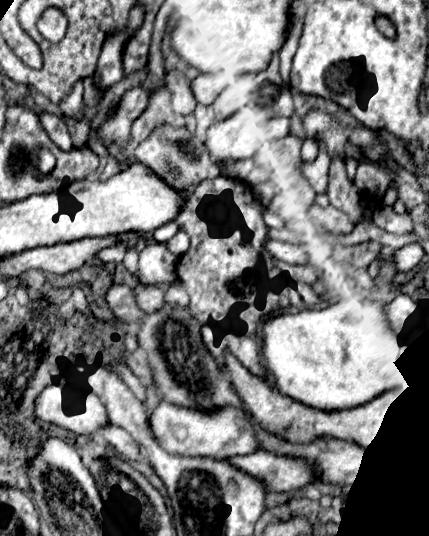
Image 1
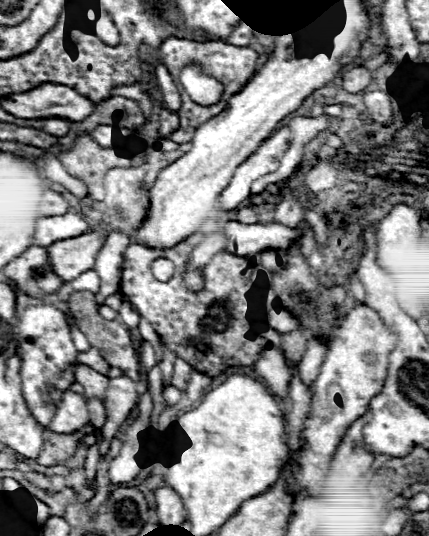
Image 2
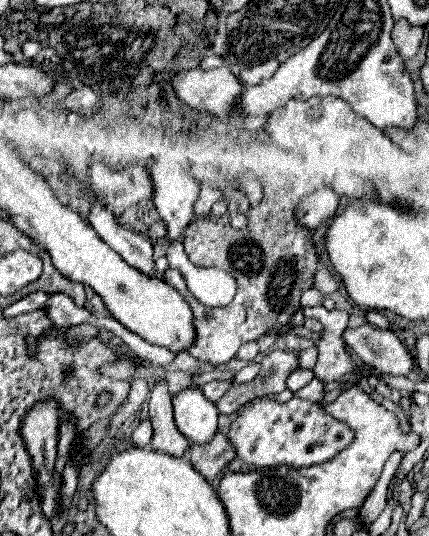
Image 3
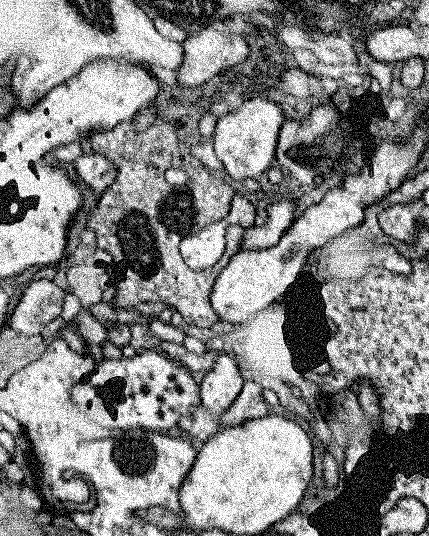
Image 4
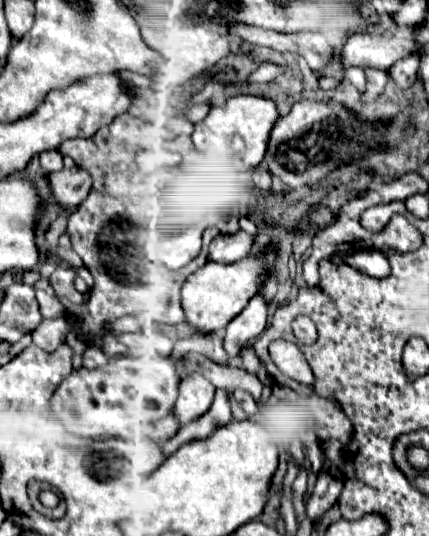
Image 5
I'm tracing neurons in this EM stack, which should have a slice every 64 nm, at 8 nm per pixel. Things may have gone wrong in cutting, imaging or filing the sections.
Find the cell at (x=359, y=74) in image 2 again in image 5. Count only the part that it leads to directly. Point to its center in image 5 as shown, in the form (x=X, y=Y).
(x=405, y=73)

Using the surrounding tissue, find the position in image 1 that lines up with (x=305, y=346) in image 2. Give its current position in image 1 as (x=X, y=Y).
(x=218, y=377)

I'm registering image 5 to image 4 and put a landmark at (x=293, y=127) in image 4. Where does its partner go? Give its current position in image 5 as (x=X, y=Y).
(x=278, y=130)

